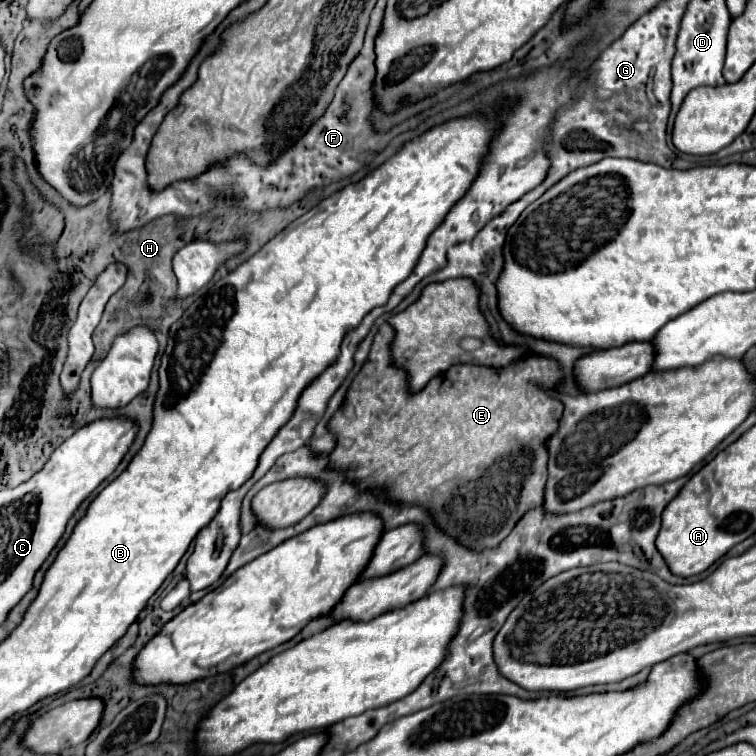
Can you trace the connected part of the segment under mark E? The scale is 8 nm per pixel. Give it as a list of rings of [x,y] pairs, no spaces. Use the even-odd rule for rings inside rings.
[[[387,322],[381,324],[369,358],[363,364],[361,372],[355,376],[345,404],[339,408],[339,412],[331,418],[329,422],[329,430],[335,432],[339,438],[337,448],[331,452],[331,466],[343,468],[347,470],[347,476],[351,480],[357,480],[361,488],[377,488],[383,486],[385,492],[399,500],[401,504],[421,504],[427,506],[433,512],[433,518],[437,520],[439,528],[445,530],[449,536],[455,536],[461,540],[461,544],[473,548],[473,550],[483,550],[483,548],[493,548],[497,546],[505,536],[509,536],[509,532],[515,528],[515,524],[525,516],[527,510],[541,506],[543,504],[543,488],[547,486],[547,462],[549,462],[549,452],[547,452],[547,440],[557,432],[559,428],[559,420],[563,416],[563,402],[549,396],[549,392],[553,388],[559,386],[559,382],[563,380],[563,370],[561,364],[555,358],[545,358],[545,356],[537,356],[537,354],[529,354],[523,360],[507,366],[507,368],[487,368],[487,366],[471,366],[471,364],[459,364],[459,366],[451,366],[447,372],[443,372],[441,376],[435,376],[433,380],[429,380],[429,384],[419,390],[419,392],[411,392],[409,388],[409,374],[405,368],[395,366],[395,362],[391,360],[391,344],[395,338],[395,330],[393,326],[389,326]]]

